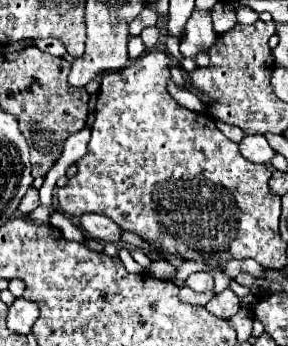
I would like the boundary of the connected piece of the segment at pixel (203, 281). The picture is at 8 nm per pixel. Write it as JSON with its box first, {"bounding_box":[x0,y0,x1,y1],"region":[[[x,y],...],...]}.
{"bounding_box":[183,271,213,291],"region":[[[205,271],[193,273],[193,275],[189,275],[183,281],[183,285],[189,287],[189,289],[193,289],[193,291],[211,291],[213,289],[213,277],[209,273],[205,273]]]}

